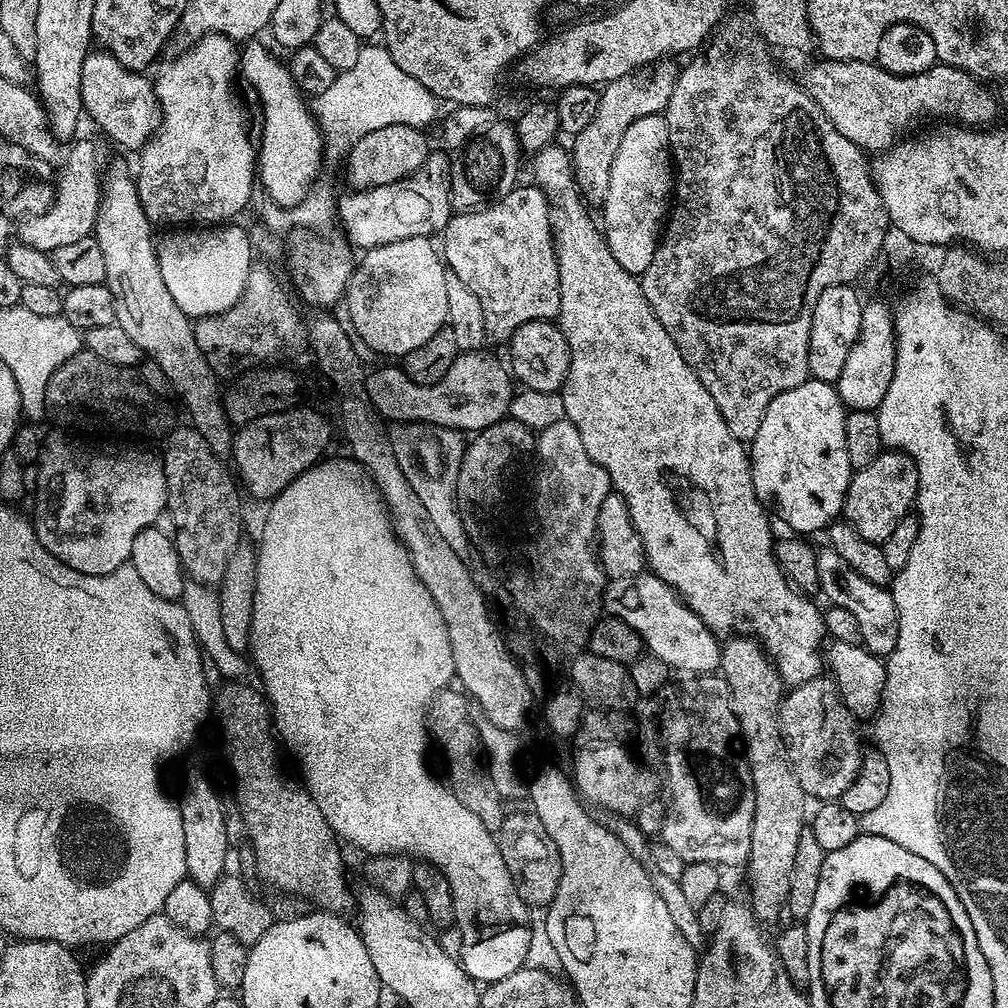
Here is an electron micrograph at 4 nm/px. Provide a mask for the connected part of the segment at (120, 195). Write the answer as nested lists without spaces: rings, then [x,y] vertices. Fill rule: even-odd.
[[[109,167],[102,177],[94,235],[98,246],[102,246],[106,283],[116,303],[116,323],[138,342],[147,359],[162,366],[169,385],[174,392],[176,388],[192,415],[191,427],[200,431],[217,454],[231,453],[234,432],[224,413],[221,393],[216,393],[218,377],[206,362],[202,350],[198,350],[193,321],[180,309],[178,302],[174,302],[170,290],[166,290],[166,282],[162,282],[162,270],[156,257],[157,241],[152,240],[151,227],[133,173],[124,168]]]

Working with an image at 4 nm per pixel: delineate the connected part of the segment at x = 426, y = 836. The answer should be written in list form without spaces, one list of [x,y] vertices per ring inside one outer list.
[[[324,458],[313,464],[271,501],[272,509],[269,510],[268,521],[260,532],[260,544],[258,543],[256,554],[256,593],[254,618],[250,626],[250,660],[254,665],[254,672],[256,670],[264,683],[262,691],[272,714],[275,735],[282,741],[283,747],[285,744],[292,751],[292,756],[300,767],[299,779],[314,798],[314,802],[318,802],[322,818],[330,822],[337,837],[345,845],[353,844],[368,856],[407,856],[438,866],[442,874],[446,874],[446,882],[450,882],[450,894],[454,894],[455,927],[460,930],[458,963],[468,979],[477,985],[496,984],[499,980],[510,978],[519,968],[525,967],[532,933],[530,909],[522,902],[522,898],[518,898],[514,882],[510,882],[510,870],[506,870],[506,862],[502,862],[495,835],[486,830],[482,821],[472,811],[466,810],[462,802],[458,802],[458,798],[443,779],[435,780],[432,777],[432,772],[424,761],[424,751],[427,750],[428,744],[430,748],[426,719],[428,703],[436,693],[453,683],[456,674],[454,658],[450,654],[450,638],[446,638],[446,622],[442,622],[442,614],[438,614],[438,606],[434,606],[430,590],[422,586],[422,578],[418,578],[418,574],[414,572],[410,554],[396,536],[384,500],[372,485],[367,472],[351,458],[328,459]]]

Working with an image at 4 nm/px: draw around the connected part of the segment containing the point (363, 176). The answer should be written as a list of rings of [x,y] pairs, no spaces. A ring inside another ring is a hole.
[[[409,125],[384,126],[371,130],[349,150],[346,157],[348,180],[356,190],[367,190],[405,180],[410,174],[420,171],[430,154],[428,140],[419,128]]]

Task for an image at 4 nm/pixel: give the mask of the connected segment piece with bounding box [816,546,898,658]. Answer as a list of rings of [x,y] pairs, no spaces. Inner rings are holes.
[[[831,546],[821,547],[816,553],[819,564],[819,582],[822,596],[831,606],[842,606],[854,614],[858,630],[862,630],[862,645],[875,656],[887,658],[898,642],[898,614],[891,591],[883,584],[866,582],[854,566],[850,566]]]

